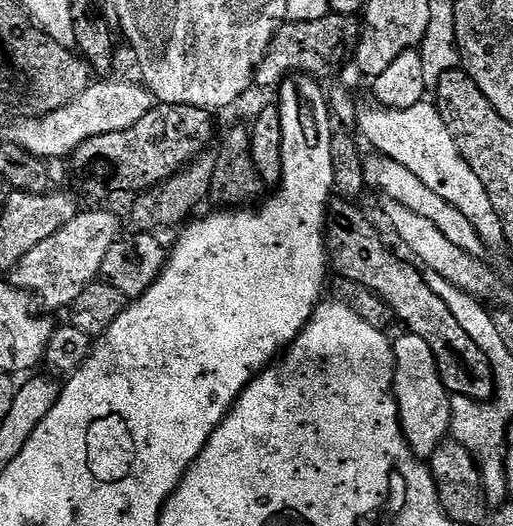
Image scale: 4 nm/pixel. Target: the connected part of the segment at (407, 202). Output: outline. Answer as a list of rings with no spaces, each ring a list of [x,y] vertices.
[[[383,155],[371,156],[364,157],[364,179],[371,188],[373,185],[374,188],[388,193],[384,195],[391,200],[402,203],[404,207],[410,207],[410,211],[418,211],[418,215],[426,215],[426,219],[430,219],[430,223],[434,223],[434,227],[438,227],[438,231],[442,231],[442,235],[446,235],[446,239],[450,239],[450,243],[457,244],[467,253],[480,255],[485,252],[483,250],[486,249],[484,238],[478,235],[474,223],[470,223],[470,219],[466,219],[466,215],[462,215],[462,211],[458,211],[458,207],[446,203],[446,199],[442,199],[442,195],[438,195],[438,191],[430,191],[430,187],[426,187],[426,183],[422,183],[422,179],[418,179],[418,175],[414,175],[414,171],[406,171],[406,167],[402,167],[402,163]]]

